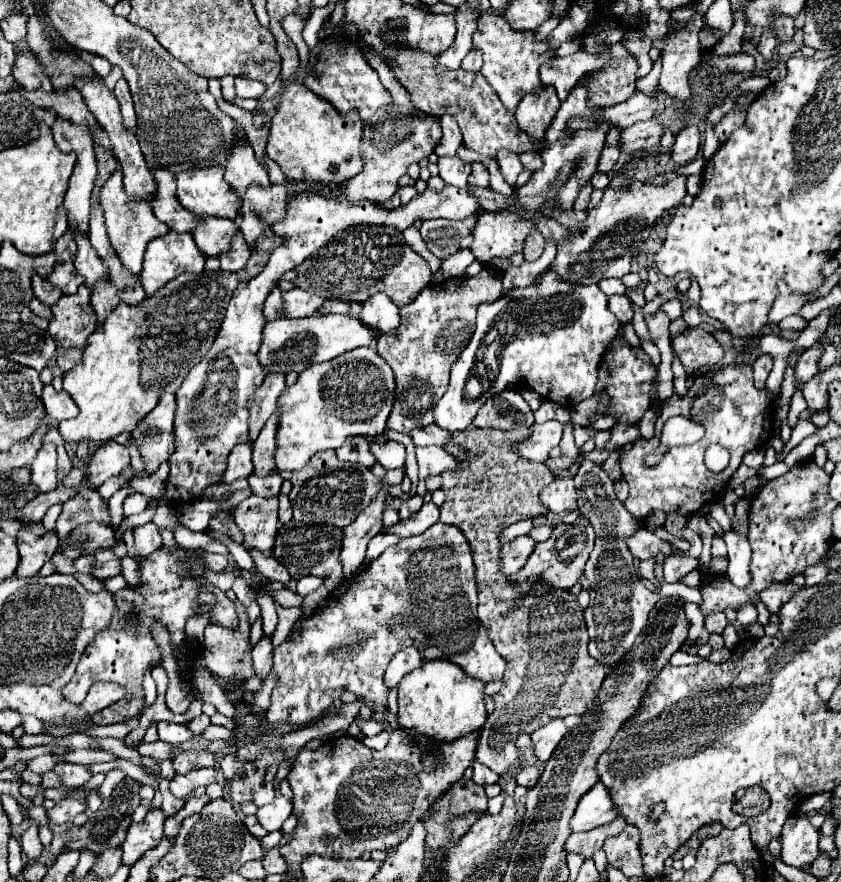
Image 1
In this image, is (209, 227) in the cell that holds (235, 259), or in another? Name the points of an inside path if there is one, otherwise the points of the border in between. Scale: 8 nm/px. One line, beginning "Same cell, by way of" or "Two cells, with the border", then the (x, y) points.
Two cells, with the border (219, 257), (223, 255), (224, 252), (227, 252), (230, 249), (232, 236), (235, 236), (239, 231)

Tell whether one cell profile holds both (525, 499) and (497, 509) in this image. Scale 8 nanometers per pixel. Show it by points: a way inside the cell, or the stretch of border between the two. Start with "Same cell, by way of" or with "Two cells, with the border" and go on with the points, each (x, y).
Same cell, by way of (517, 492)

